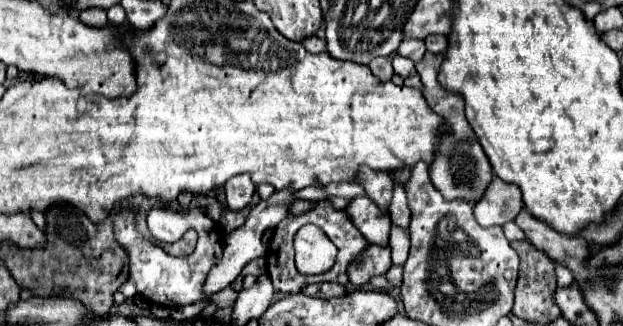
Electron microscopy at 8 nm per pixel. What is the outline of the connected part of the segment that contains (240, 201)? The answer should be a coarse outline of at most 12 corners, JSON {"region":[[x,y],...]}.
{"region":[[238,174],[224,184],[226,206],[248,206],[254,184],[248,174]]}

